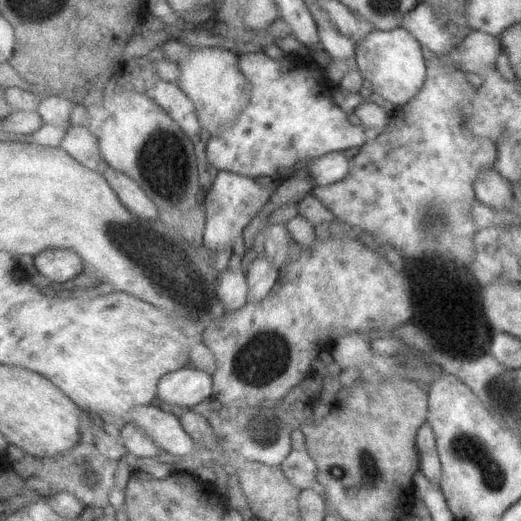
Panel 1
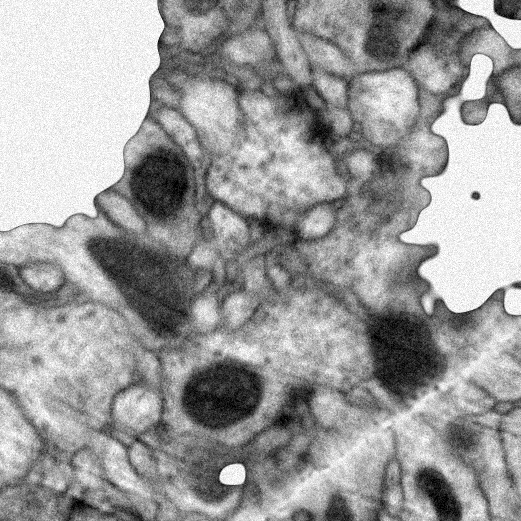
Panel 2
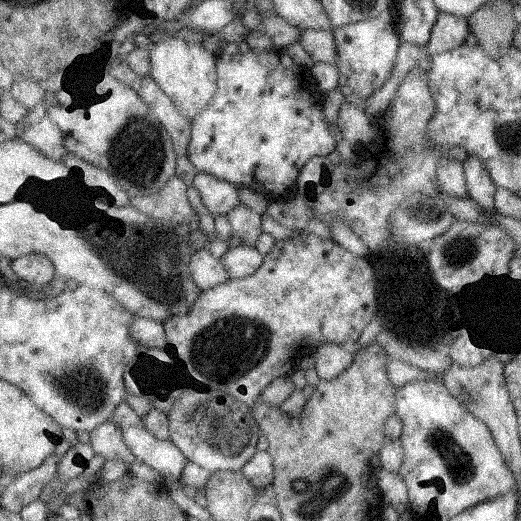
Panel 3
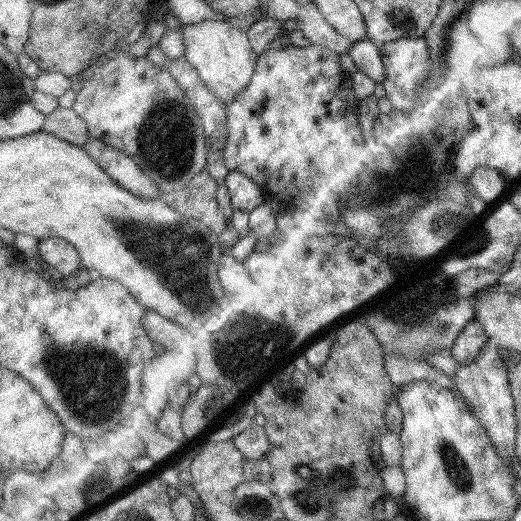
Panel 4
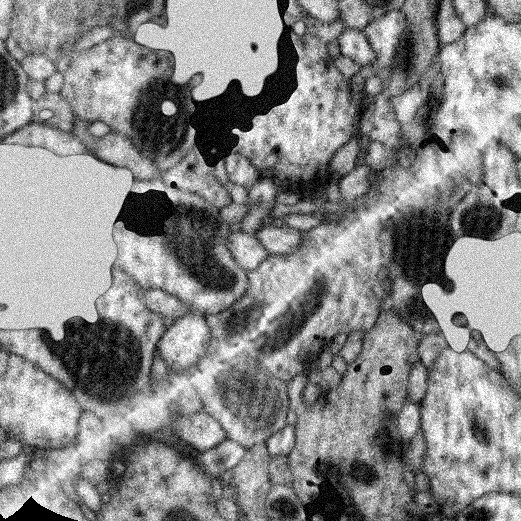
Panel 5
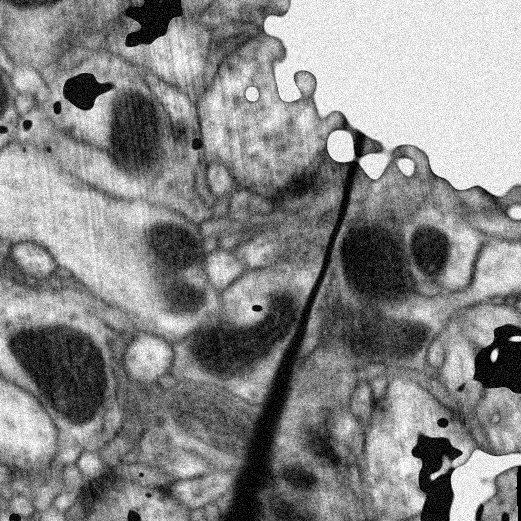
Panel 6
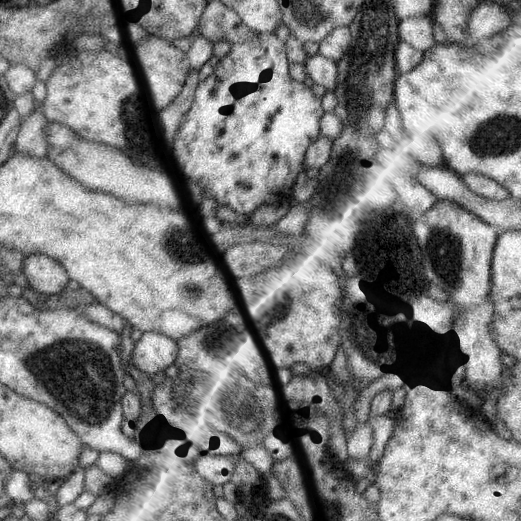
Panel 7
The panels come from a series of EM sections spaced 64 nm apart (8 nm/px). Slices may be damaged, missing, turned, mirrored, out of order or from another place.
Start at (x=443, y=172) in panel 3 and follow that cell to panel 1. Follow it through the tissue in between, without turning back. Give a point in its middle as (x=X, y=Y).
(x=494, y=190)

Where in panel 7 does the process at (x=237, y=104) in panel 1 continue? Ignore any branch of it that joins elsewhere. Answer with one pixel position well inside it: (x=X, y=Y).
(x=153, y=72)

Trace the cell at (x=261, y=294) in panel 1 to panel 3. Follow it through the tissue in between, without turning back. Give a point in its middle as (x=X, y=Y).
(x=240, y=262)

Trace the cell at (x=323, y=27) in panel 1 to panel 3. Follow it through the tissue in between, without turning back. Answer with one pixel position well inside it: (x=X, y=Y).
(x=320, y=44)

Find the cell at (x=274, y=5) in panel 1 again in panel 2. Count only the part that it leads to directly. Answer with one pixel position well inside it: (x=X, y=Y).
(x=250, y=49)

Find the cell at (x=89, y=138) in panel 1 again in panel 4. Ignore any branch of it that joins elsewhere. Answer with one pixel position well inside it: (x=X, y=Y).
(x=64, y=122)

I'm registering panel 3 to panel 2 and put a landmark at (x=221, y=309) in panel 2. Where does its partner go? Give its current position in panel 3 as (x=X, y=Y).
(x=220, y=268)

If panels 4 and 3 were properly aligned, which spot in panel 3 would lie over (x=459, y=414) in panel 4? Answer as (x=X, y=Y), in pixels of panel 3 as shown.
(x=457, y=409)

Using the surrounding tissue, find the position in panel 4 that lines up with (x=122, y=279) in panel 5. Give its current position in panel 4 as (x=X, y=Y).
(x=117, y=298)

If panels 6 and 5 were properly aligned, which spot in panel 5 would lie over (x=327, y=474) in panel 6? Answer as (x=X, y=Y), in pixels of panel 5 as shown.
(x=389, y=470)

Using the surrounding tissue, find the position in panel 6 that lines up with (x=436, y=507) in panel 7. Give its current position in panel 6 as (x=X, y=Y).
(x=416, y=505)

